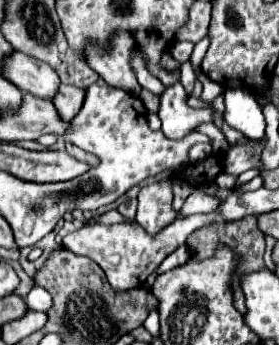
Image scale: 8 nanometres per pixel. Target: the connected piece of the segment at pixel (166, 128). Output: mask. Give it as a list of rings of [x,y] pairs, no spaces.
[[[181,83],[163,91],[157,115],[163,123],[163,135],[175,141],[191,135],[199,125],[213,121],[213,109],[193,109],[187,105],[187,93]]]

